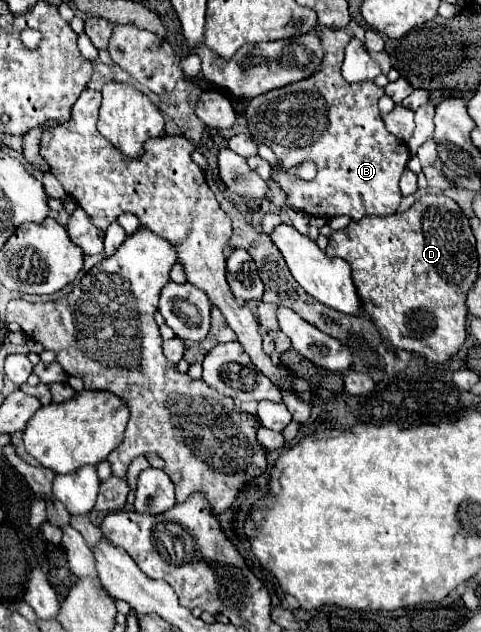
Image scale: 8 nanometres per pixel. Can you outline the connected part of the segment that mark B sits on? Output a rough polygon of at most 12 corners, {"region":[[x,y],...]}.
{"region":[[347,30],[319,72],[253,98],[253,140],[307,216],[387,216],[411,154],[373,82],[343,80]]}

